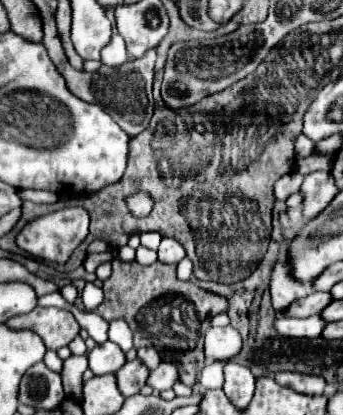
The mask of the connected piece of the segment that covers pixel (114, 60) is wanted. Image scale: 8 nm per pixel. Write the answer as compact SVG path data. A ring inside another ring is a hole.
M113 32L109 46L105 46L101 50L101 62L107 64L107 66L121 66L127 60L129 60L129 54L125 50L125 42L117 32Z

